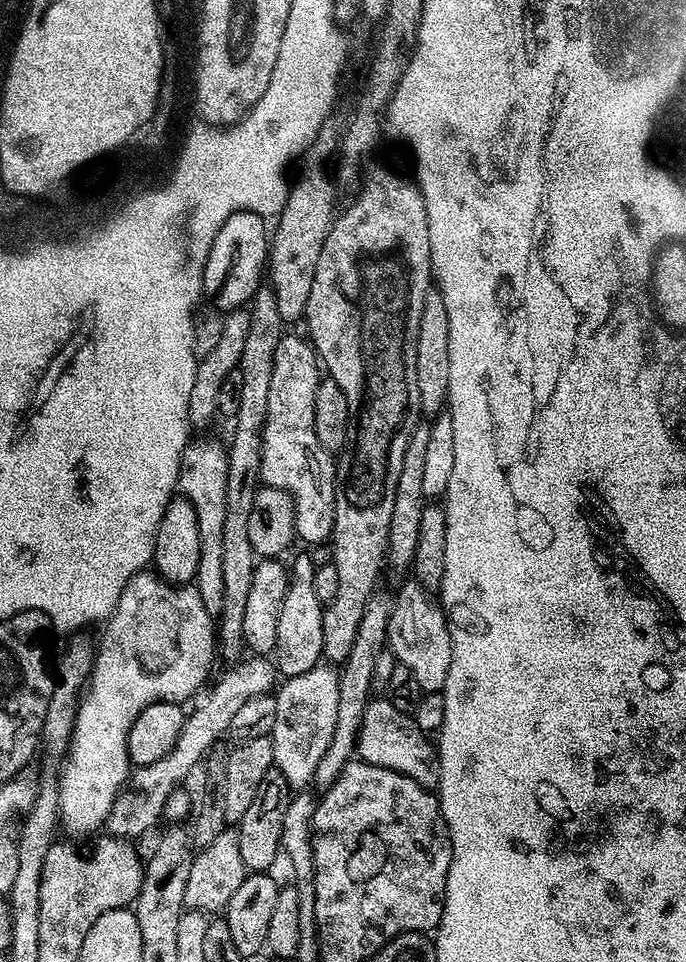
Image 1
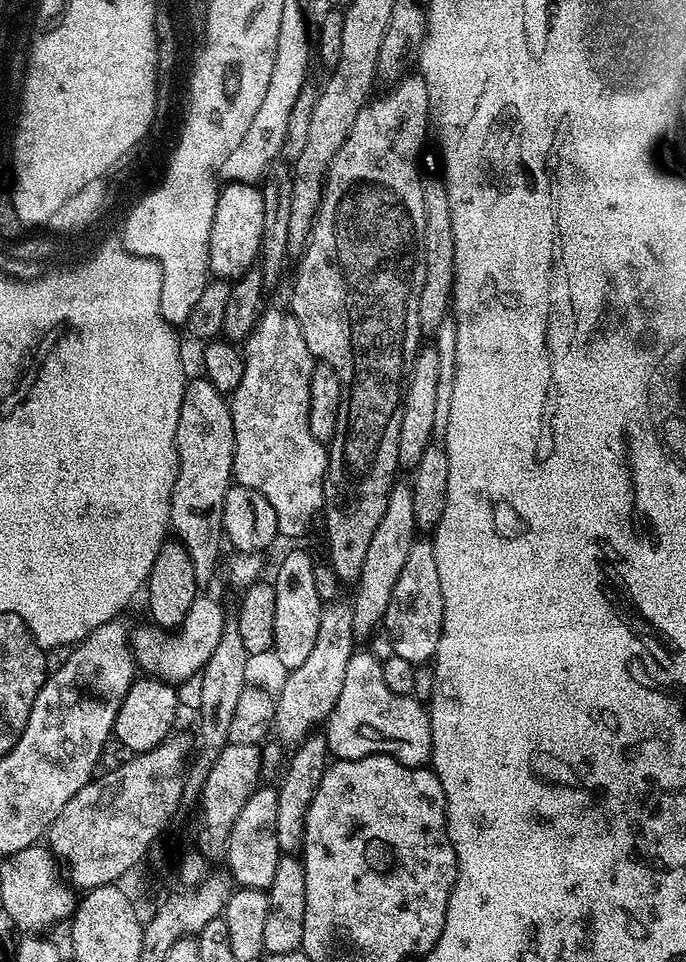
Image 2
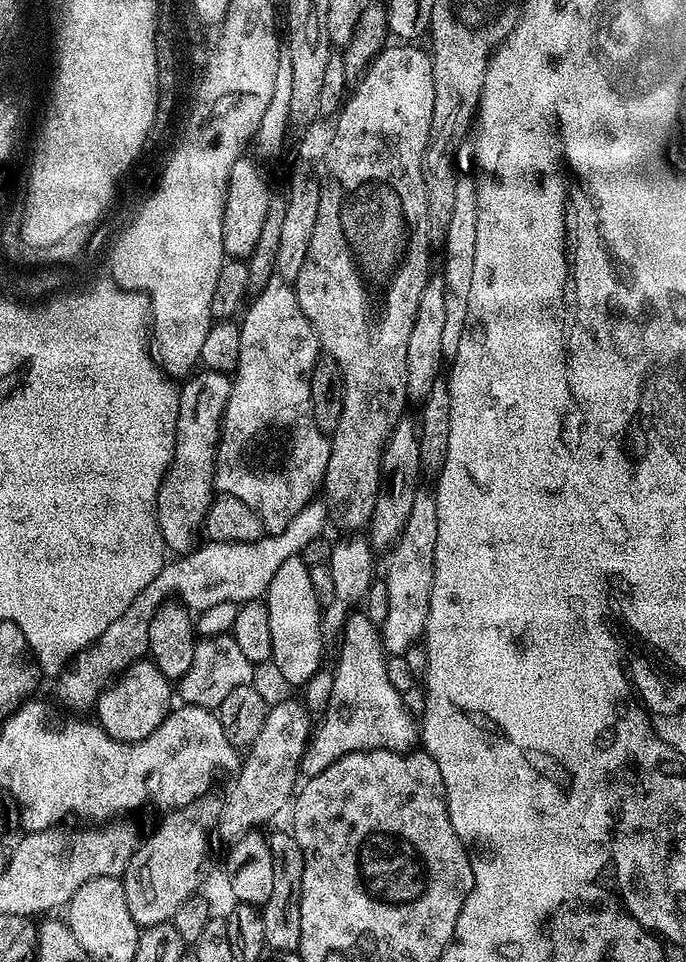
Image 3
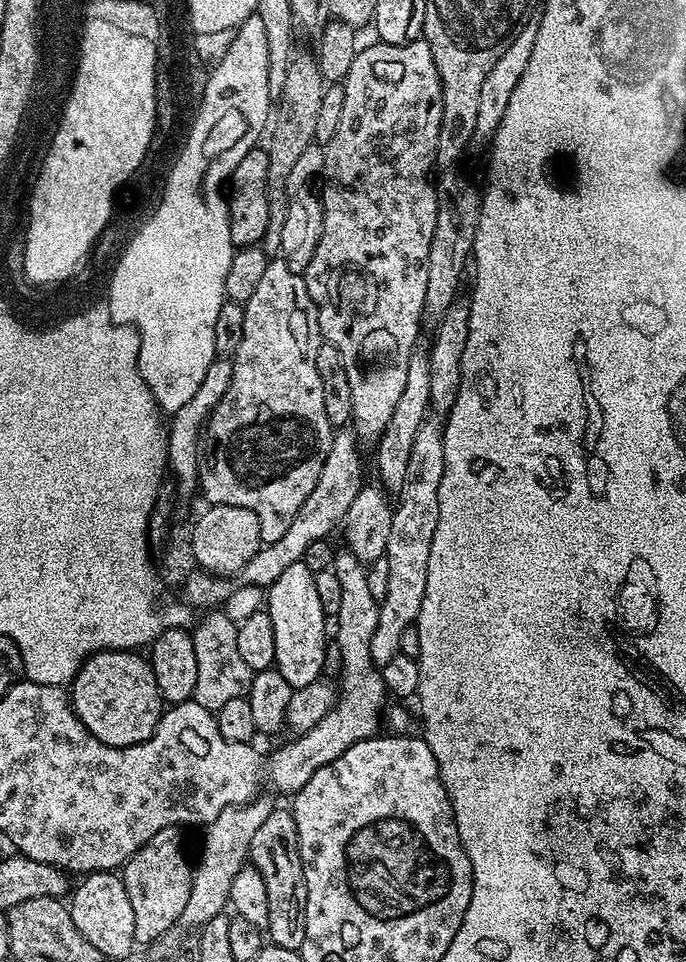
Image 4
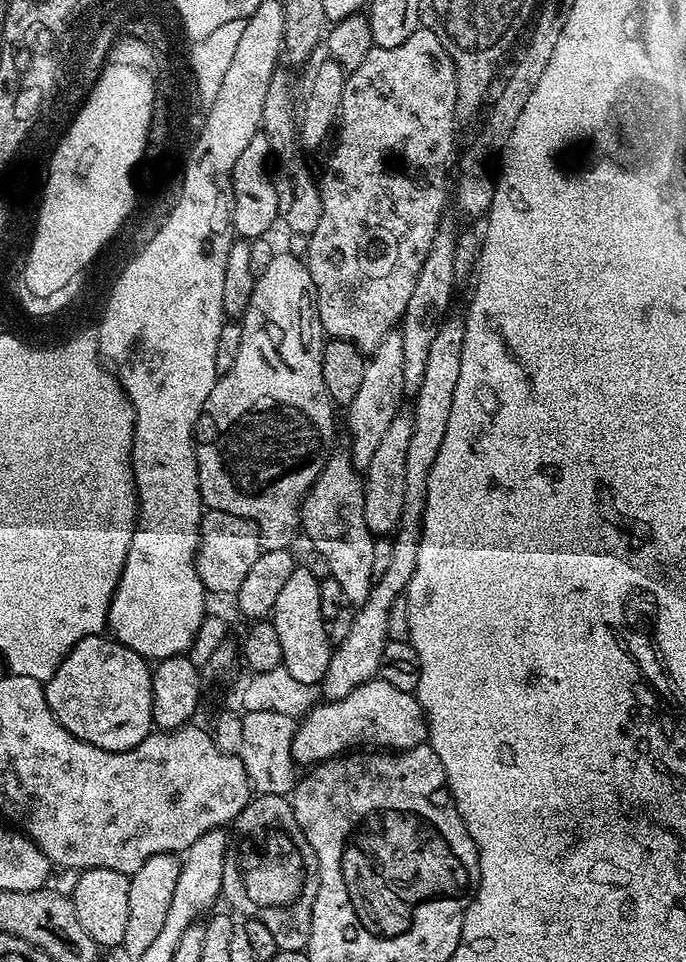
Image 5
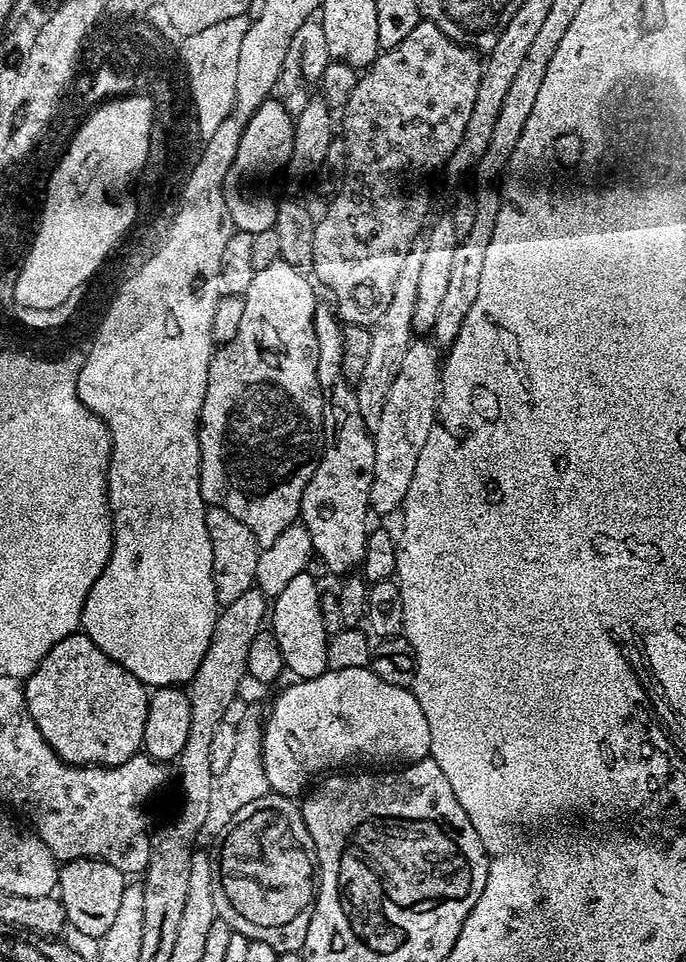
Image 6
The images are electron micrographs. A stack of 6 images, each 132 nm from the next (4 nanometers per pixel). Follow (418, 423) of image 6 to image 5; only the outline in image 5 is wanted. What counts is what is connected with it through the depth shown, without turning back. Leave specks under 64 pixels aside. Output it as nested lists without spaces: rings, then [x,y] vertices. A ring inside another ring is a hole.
[[[397,414],[390,422],[386,435],[374,458],[370,458],[364,480],[364,505],[366,506],[366,526],[377,537],[387,537],[395,533],[402,518],[402,506],[406,502],[406,450],[410,447],[412,416]]]

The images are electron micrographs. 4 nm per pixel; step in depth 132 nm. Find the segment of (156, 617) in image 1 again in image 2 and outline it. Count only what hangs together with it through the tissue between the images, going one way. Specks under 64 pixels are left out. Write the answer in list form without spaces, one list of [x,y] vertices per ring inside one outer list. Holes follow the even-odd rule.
[[[208,594],[197,595],[175,634],[169,634],[155,626],[131,629],[132,654],[136,658],[137,665],[143,671],[144,668],[148,671],[145,673],[176,686],[203,671],[210,654],[214,654],[214,650],[218,647],[218,637],[222,635],[222,626],[226,619],[226,613],[220,609],[219,602],[204,595]]]

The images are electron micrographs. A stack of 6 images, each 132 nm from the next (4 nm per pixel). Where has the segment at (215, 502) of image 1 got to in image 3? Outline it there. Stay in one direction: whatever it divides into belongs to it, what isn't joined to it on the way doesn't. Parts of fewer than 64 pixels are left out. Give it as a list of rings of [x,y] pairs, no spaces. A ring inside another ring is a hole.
[[[207,370],[189,375],[179,385],[176,445],[156,503],[158,526],[169,553],[187,554],[197,547],[196,531],[199,533],[203,529],[216,492],[216,451],[231,389],[232,381],[225,373]]]

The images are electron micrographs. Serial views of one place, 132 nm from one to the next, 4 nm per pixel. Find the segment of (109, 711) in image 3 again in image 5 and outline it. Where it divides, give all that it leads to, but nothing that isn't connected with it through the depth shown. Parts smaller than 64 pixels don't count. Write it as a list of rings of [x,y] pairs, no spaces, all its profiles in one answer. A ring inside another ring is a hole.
[[[107,635],[87,636],[72,647],[56,673],[46,681],[44,693],[59,724],[80,741],[90,742],[99,749],[125,752],[153,731],[149,661]]]

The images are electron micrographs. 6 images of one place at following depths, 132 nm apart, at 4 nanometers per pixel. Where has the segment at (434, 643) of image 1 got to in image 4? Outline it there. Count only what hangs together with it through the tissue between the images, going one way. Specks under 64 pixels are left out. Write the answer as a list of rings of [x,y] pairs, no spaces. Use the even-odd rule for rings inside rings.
[[[425,418],[418,426],[418,434],[414,434],[414,446],[410,449],[410,466],[406,466],[406,482],[392,509],[390,538],[386,538],[384,551],[384,557],[389,560],[389,581],[386,594],[380,601],[378,626],[370,642],[372,662],[377,666],[390,662],[390,658],[394,658],[400,652],[402,630],[415,625],[422,610],[422,598],[426,594],[426,566],[430,566],[430,542],[434,542],[434,530],[438,526],[438,486],[442,482],[444,469],[444,430],[439,419],[432,419],[436,418]]]

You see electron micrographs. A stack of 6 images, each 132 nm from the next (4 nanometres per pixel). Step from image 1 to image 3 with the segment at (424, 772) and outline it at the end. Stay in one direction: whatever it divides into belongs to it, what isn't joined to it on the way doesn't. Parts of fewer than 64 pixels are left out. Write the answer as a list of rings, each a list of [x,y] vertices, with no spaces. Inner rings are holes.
[[[360,610],[353,611],[344,621],[340,657],[332,672],[333,690],[329,705],[320,724],[315,725],[310,743],[300,760],[300,772],[305,777],[317,776],[346,754],[390,750],[407,754],[418,744],[418,720],[408,713],[404,705],[405,697],[386,678],[388,661],[384,641],[379,627],[371,624],[369,618]]]

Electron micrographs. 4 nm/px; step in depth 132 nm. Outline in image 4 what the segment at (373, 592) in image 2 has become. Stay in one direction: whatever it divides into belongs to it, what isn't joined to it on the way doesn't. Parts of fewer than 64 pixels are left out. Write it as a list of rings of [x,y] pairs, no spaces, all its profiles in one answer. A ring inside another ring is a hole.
[[[413,351],[406,366],[406,386],[394,406],[394,414],[390,414],[390,422],[386,422],[386,430],[382,430],[379,440],[375,441],[376,472],[380,475],[379,483],[385,492],[399,494],[406,482],[406,466],[410,466],[410,449],[414,446],[414,434],[418,434],[418,426],[425,420],[430,410],[430,362],[427,351]]]

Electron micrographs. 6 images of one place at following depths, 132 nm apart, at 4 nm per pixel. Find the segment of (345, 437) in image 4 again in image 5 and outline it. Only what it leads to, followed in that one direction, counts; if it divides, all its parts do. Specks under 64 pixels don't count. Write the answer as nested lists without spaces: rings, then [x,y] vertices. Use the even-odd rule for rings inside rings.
[[[393,330],[386,334],[386,338],[367,357],[362,374],[362,386],[354,402],[347,405],[348,432],[352,435],[350,455],[352,463],[357,468],[367,469],[370,458],[378,451],[382,437],[390,426],[392,419],[401,411],[400,403],[406,399],[404,383],[402,382],[402,334]]]

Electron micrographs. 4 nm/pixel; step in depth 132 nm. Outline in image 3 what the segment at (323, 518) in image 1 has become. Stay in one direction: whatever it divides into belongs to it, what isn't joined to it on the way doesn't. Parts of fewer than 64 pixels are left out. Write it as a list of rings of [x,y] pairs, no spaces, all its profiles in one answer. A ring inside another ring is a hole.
[[[273,278],[263,290],[255,293],[256,301],[247,305],[246,311],[243,313],[244,320],[239,321],[240,337],[242,338],[242,350],[238,354],[238,366],[234,375],[231,377],[232,389],[230,390],[230,398],[228,405],[224,411],[224,424],[220,427],[220,445],[216,451],[216,492],[227,494],[234,498],[239,498],[241,502],[246,502],[246,506],[250,506],[250,510],[254,510],[258,514],[258,518],[264,524],[264,530],[267,535],[282,534],[282,530],[286,530],[286,526],[290,526],[290,522],[295,516],[302,511],[307,505],[313,503],[317,499],[318,493],[321,491],[324,483],[324,475],[326,474],[326,466],[330,462],[330,450],[332,445],[329,437],[325,433],[318,430],[318,426],[312,417],[312,403],[310,402],[310,374],[314,370],[318,357],[321,355],[322,349],[320,341],[316,338],[316,332],[310,326],[310,322],[306,318],[306,314],[302,314],[302,306],[298,306],[298,298],[296,297],[296,289],[293,285]]]

